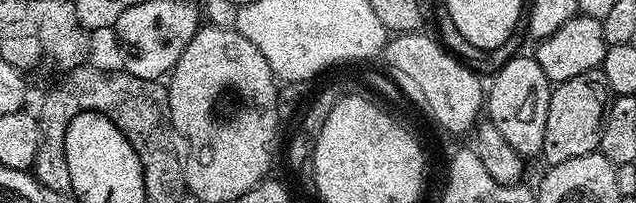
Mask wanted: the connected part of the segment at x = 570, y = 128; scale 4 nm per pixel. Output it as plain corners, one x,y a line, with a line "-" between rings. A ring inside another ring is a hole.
591,73
572,77
557,84
550,93
548,125
544,125
541,158
547,159
550,167
555,167
564,161
572,161
572,157
595,154
600,145
607,106
608,88
601,74

